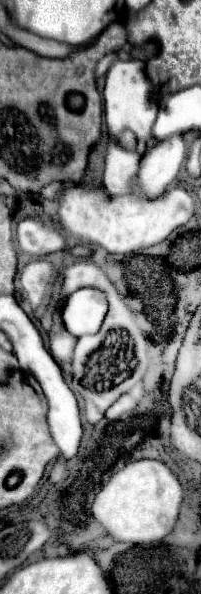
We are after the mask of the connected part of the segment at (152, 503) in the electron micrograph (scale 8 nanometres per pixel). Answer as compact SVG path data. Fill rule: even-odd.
M141 459L127 463L109 479L107 485L103 485L103 489L95 495L91 511L115 541L137 545L155 543L173 531L183 495L185 491L179 477L163 461Z

